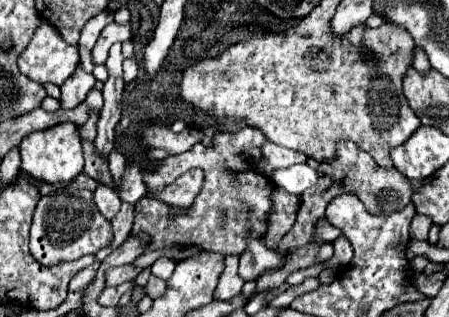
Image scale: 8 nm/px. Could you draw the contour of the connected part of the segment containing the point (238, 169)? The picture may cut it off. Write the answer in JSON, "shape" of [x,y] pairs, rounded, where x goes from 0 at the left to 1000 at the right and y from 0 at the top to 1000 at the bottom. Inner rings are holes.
{"shape":[[[543,401],[526,420],[486,420],[472,432],[472,457],[437,451],[428,470],[401,489],[379,489],[361,508],[352,508],[347,533],[316,533],[316,565],[325,577],[325,615],[303,634],[303,678],[298,678],[298,722],[294,735],[321,735],[330,741],[325,798],[334,792],[361,792],[392,773],[441,773],[454,792],[477,792],[490,804],[539,804],[552,760],[561,754],[588,754],[592,735],[592,697],[597,672],[606,666],[606,609],[610,584],[597,558],[579,552],[570,539],[570,514],[548,495],[548,476],[561,464],[588,464],[597,451],[597,432],[579,420],[579,407]],[[428,527],[445,527],[459,546],[459,584],[452,584],[434,644],[405,666],[370,647],[365,634],[347,628],[347,609],[356,609],[365,590],[374,590],[392,558],[414,546]],[[543,634],[557,659],[566,659],[566,678],[526,672],[526,647]]]}

